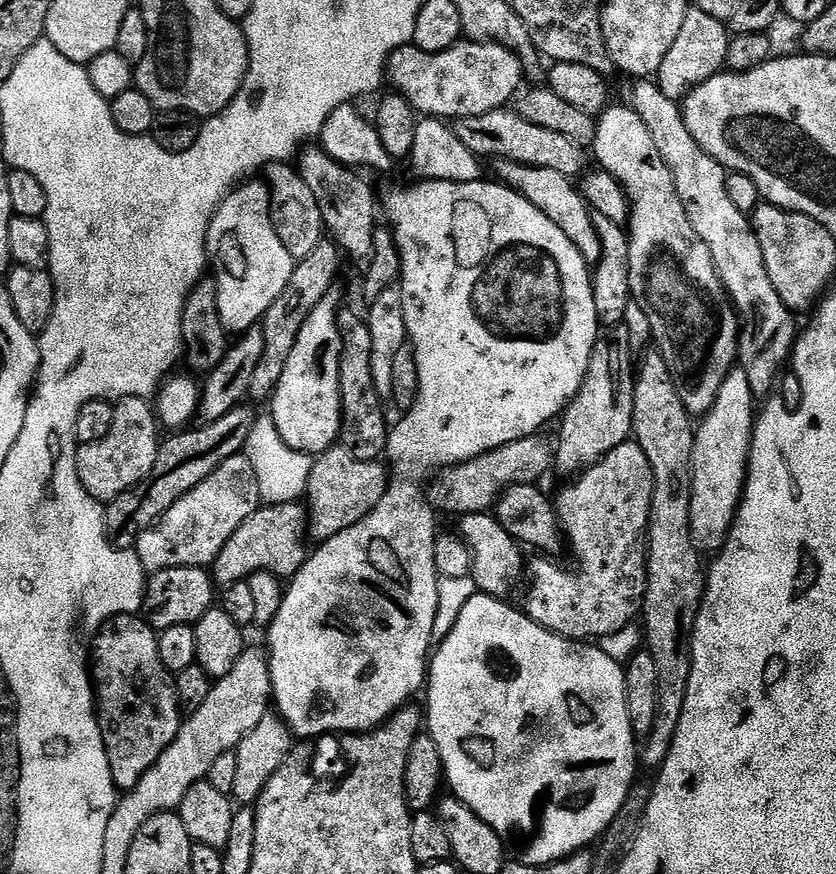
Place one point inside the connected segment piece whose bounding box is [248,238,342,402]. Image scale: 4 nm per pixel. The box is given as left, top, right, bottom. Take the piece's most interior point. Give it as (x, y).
(309, 282)

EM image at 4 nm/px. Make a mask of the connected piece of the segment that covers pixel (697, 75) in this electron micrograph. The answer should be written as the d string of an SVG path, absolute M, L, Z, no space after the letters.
M689 7L686 18L682 21L682 30L670 46L659 72L654 79L656 85L666 94L666 98L680 102L689 96L702 82L714 78L726 65L726 50L730 39L730 29L725 21L706 14L706 10Z

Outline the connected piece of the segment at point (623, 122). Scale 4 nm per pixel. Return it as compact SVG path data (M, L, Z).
M609 106L596 120L596 137L590 145L590 152L595 163L597 160L600 163L597 165L623 186L632 204L626 284L629 289L632 287L631 299L638 301L650 317L655 351L660 352L662 358L666 358L666 366L670 366L674 386L678 386L678 398L682 398L686 410L693 417L700 418L712 409L714 398L718 398L718 390L722 390L722 382L737 363L740 317L736 315L728 291L720 281L706 242L694 234L694 226L690 226L690 218L686 218L686 210L676 193L674 178L662 154L658 154L658 146L654 146L654 138L650 138L646 122L642 122L632 108L619 107Z

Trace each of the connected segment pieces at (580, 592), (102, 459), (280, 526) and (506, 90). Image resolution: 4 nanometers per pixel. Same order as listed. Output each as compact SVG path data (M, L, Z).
M629 442L610 450L610 454L591 468L585 468L573 480L576 481L566 485L554 503L567 547L572 547L576 555L577 576L572 576L570 569L555 564L552 558L536 558L540 560L533 564L531 561L526 568L528 597L522 604L522 611L538 626L562 638L598 642L610 634L618 634L618 630L641 615L648 585L648 519L654 494L654 474L646 454L642 454L642 446Z
M125 396L116 404L110 434L106 434L102 442L81 444L76 449L78 478L82 486L86 486L88 493L105 506L130 489L137 488L150 470L154 470L162 443L160 432L162 428L155 407L143 396Z
M303 503L264 504L257 508L254 514L250 514L250 518L246 518L246 522L242 522L242 526L234 530L234 534L230 534L230 542L222 546L218 558L210 565L210 575L213 581L220 586L237 584L243 580L249 581L254 574L259 572L269 572L271 576L281 578L294 577L310 555L309 541L306 539L309 532L310 512Z
M465 39L453 48L441 52L427 52L415 44L399 48L388 59L386 80L393 84L395 91L404 96L414 106L421 117L436 117L445 122L455 122L462 118L474 118L478 114L490 114L490 110L511 105L512 95L521 91L520 83L525 83L524 63L516 53L501 44L480 44L476 40Z

